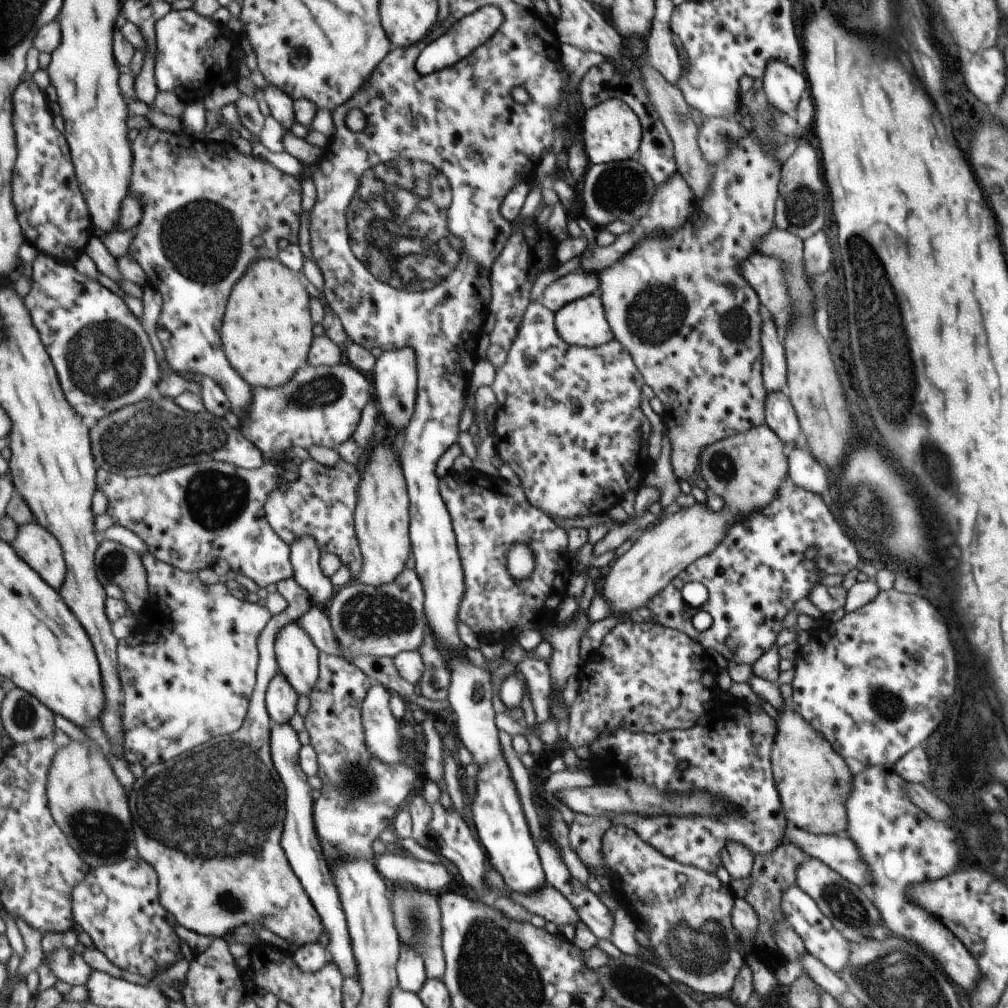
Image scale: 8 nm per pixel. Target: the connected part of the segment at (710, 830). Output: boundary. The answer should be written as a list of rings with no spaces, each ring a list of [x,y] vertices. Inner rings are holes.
[[[743,698],[712,706],[712,711],[699,718],[690,729],[673,729],[662,733],[633,734],[625,729],[604,731],[589,746],[596,751],[595,762],[603,760],[601,768],[609,768],[607,756],[627,764],[629,778],[656,786],[663,793],[688,793],[707,791],[735,807],[731,815],[721,817],[683,817],[682,815],[654,815],[651,817],[620,815],[615,819],[576,813],[568,827],[568,841],[590,871],[608,876],[601,862],[601,842],[607,829],[617,823],[633,828],[634,833],[649,843],[664,857],[673,858],[682,865],[694,866],[715,873],[721,863],[721,850],[727,841],[744,844],[753,856],[770,853],[783,843],[786,817],[782,811],[778,789],[774,785],[770,750],[777,736],[777,723],[763,711]],[[611,744],[619,744],[611,746]]]

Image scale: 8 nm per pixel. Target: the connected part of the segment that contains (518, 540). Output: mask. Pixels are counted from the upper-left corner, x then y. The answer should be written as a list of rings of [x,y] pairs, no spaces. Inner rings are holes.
[[[473,468],[462,473],[449,470],[438,478],[438,487],[453,520],[454,537],[465,575],[465,596],[459,605],[459,620],[476,634],[480,642],[501,643],[504,647],[517,641],[526,630],[541,632],[543,628],[552,626],[554,618],[551,614],[556,612],[555,608],[565,594],[567,580],[572,575],[565,530],[535,507],[526,498],[521,486],[508,484],[496,473],[486,475]],[[514,544],[524,544],[531,551],[534,562],[533,570],[520,581],[512,580],[506,567],[506,552]]]

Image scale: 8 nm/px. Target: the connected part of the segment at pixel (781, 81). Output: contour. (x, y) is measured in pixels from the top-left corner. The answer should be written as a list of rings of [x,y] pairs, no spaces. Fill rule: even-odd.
[[[771,61],[762,76],[766,99],[781,112],[796,118],[796,105],[805,93],[805,80],[794,67],[781,61]]]

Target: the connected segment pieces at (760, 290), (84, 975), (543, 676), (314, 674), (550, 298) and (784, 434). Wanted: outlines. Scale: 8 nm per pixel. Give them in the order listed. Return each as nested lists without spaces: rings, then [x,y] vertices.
[[[755,251],[738,264],[738,271],[757,294],[761,306],[768,310],[775,326],[775,320],[783,322],[785,328],[791,325],[791,298],[783,280],[782,260],[779,264],[779,259],[774,256],[762,255]]]
[[[72,948],[59,949],[52,954],[44,954],[44,962],[53,971],[56,978],[69,983],[71,986],[83,984],[90,980],[93,971],[89,964],[83,960]]]
[[[525,659],[518,666],[526,680],[526,690],[529,694],[535,722],[545,722],[552,716],[550,699],[552,698],[551,675],[548,666],[542,660]]]
[[[297,621],[284,626],[277,637],[276,653],[280,672],[299,693],[308,696],[320,677],[319,647]]]
[[[579,268],[547,285],[542,292],[542,303],[554,313],[568,302],[590,295],[597,288],[598,274]]]
[[[770,392],[769,400],[766,402],[764,424],[770,426],[770,429],[786,442],[789,448],[795,445],[803,447],[805,444],[804,434],[801,432],[791,401],[782,392]]]

